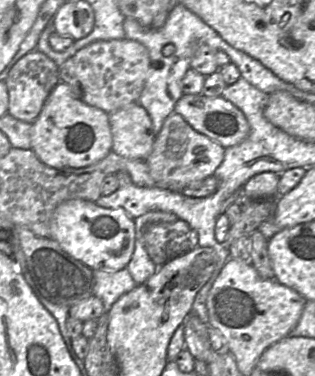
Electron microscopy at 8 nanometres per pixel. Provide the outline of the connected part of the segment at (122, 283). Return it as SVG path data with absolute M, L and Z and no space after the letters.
M126 268L118 271L93 270L93 274L93 293L103 302L104 312L109 312L118 299L137 286Z

